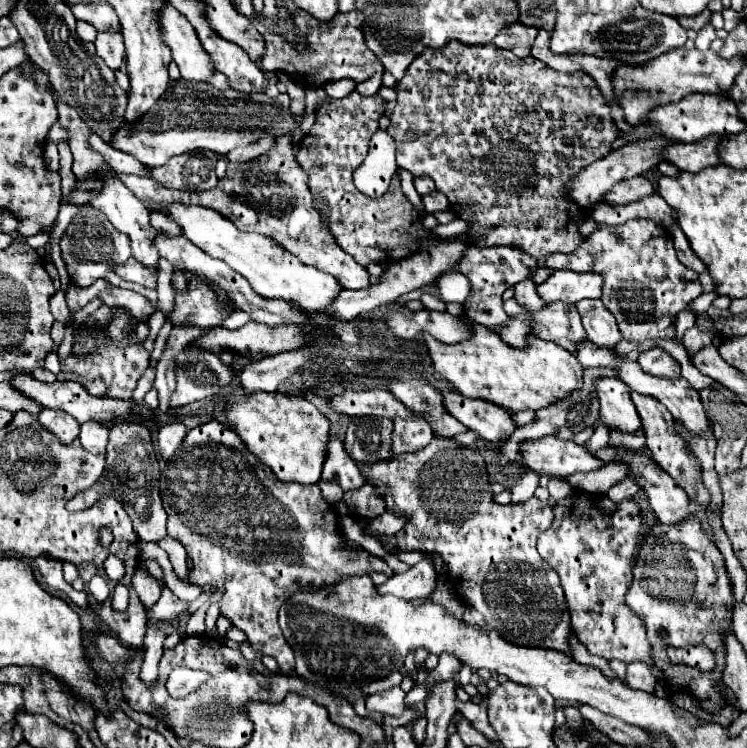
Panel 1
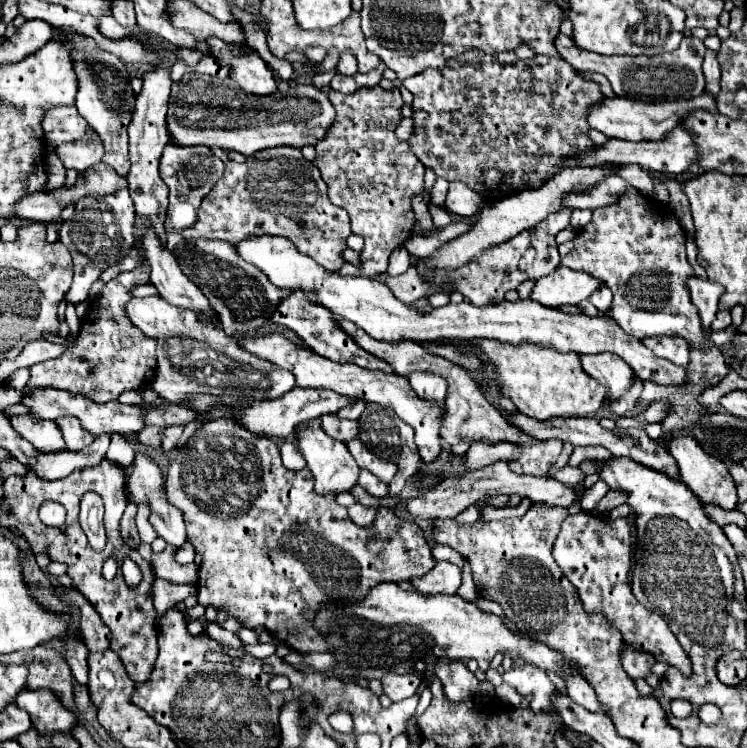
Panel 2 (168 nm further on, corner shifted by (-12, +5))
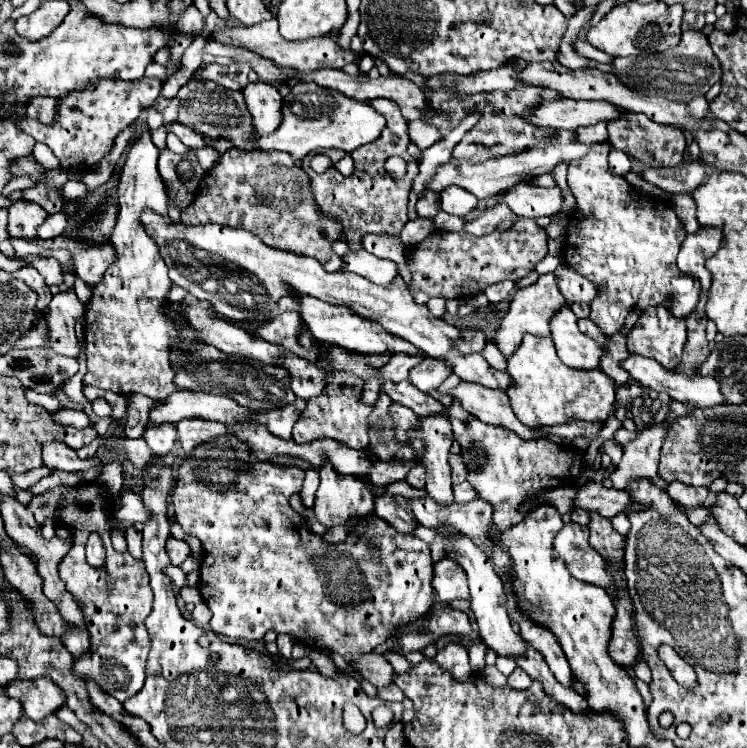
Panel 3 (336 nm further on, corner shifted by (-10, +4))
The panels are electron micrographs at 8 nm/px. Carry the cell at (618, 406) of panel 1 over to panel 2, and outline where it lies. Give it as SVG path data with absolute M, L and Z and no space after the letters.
M596 353L596 355L580 355L582 369L594 377L596 381L610 387L610 395L616 399L626 393L626 389L634 383L634 371L612 353Z

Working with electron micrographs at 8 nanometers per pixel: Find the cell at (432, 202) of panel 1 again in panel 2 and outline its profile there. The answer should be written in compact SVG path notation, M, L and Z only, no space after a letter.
M460 181L450 183L450 191L446 197L448 213L460 215L460 217L472 217L480 213L486 205L488 205L486 199L480 197L476 191L472 191L466 183L460 183Z

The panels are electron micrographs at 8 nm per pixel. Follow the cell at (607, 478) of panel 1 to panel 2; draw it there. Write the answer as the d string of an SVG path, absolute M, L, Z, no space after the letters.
M566 465L564 469L560 469L554 479L558 479L560 483L568 485L568 487L576 487L582 479L584 479L584 473L578 469L578 467L572 467L572 465Z

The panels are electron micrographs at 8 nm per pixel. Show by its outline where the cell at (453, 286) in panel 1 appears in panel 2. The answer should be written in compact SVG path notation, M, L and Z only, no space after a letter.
M412 267L400 277L390 277L388 273L378 273L376 279L382 281L394 293L394 297L400 299L406 305L414 305L416 299L420 299L424 295L430 295L430 291L434 291L432 285L422 283L416 269L412 269Z

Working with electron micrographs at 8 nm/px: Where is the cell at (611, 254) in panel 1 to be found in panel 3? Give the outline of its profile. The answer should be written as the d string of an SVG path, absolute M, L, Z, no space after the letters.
M594 144L590 154L584 158L570 162L568 168L568 186L578 202L576 212L570 216L566 226L566 240L564 240L564 262L574 272L582 274L590 282L598 286L598 296L590 304L590 320L608 336L618 334L624 330L626 318L632 310L644 312L650 306L670 302L670 312L678 318L688 318L698 304L700 284L694 276L684 276L678 272L674 264L678 248L686 238L686 230L676 218L674 210L666 206L664 200L654 200L646 196L638 196L640 192L634 190L626 178L612 176L608 172L608 152L610 144Z

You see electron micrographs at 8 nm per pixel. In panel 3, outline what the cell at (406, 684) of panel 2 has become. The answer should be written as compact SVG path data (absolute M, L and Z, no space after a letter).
M366 654L358 660L352 660L352 666L376 688L384 688L394 684L394 668L382 654Z

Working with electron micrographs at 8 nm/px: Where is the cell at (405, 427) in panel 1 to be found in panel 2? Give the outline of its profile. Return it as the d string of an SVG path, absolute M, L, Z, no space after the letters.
M416 371L408 375L408 381L416 395L428 399L428 401L444 401L446 399L446 381L442 375L436 375L432 371Z

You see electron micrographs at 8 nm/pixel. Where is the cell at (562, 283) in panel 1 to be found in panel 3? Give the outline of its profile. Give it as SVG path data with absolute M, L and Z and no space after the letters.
M554 272L542 274L532 286L516 290L512 294L512 302L510 302L508 312L502 318L498 332L494 334L494 342L498 344L500 352L504 356L510 356L514 352L514 348L520 346L522 336L526 332L530 332L534 336L550 336L550 320L554 318L554 312L558 312L558 308L564 308L564 306L566 306L566 298L562 296L562 292L558 288L558 280L556 280Z

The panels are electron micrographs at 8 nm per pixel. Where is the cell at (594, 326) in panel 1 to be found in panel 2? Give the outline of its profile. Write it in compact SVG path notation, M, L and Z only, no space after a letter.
M602 285L602 287L598 287L598 289L588 297L588 301L590 301L592 305L596 305L600 313L606 313L608 307L610 307L610 303L612 303L612 291L608 291L608 287Z

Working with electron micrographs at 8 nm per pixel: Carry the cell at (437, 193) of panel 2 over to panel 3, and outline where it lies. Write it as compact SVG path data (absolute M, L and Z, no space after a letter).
M426 192L418 204L416 204L416 212L422 218L434 218L440 212L440 204L438 204L438 194L436 192Z

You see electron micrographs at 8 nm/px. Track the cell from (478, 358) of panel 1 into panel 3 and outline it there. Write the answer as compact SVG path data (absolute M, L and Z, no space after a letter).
M528 334L518 350L508 356L508 374L512 378L508 398L514 414L522 424L528 426L554 426L554 424L566 424L572 420L606 420L614 412L614 382L604 372L578 372L574 368L566 368L562 360L558 360L558 354L554 352L554 344L550 338L538 338Z

